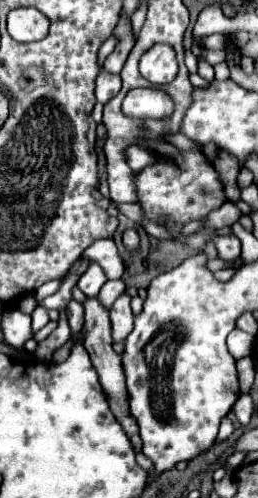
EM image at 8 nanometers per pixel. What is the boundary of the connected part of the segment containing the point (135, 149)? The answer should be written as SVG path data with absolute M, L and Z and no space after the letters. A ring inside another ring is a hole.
M133 145L129 147L127 156L129 156L129 166L135 172L139 172L139 170L151 166L151 164L155 164L155 154L153 154L151 148L141 148L141 146Z

